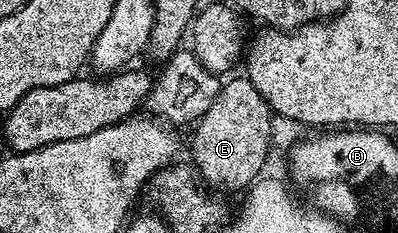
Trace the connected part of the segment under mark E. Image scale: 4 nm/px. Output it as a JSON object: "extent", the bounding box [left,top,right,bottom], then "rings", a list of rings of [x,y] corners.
{"extent":[191,77,273,191],"rings":[[[246,77],[231,79],[220,86],[213,105],[194,124],[195,132],[191,135],[191,159],[200,180],[208,188],[219,191],[239,191],[251,186],[256,179],[264,174],[263,166],[267,163],[267,154],[273,151],[271,146],[271,106],[257,93],[257,89]]]}

